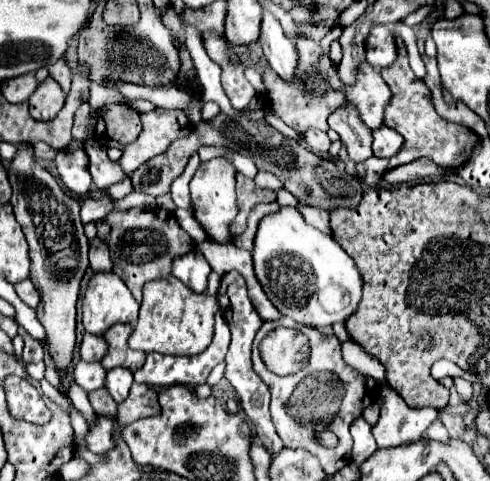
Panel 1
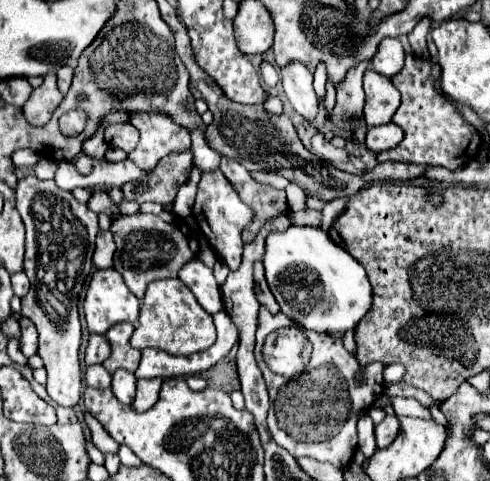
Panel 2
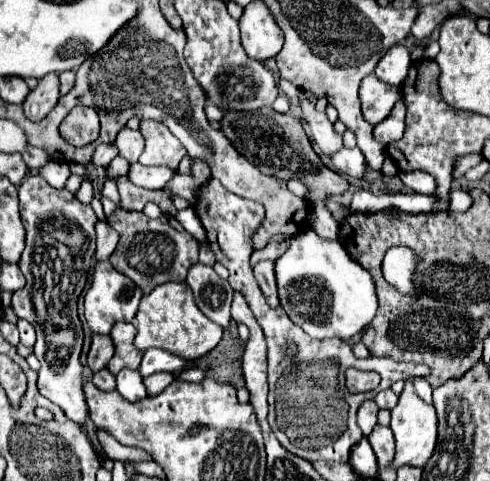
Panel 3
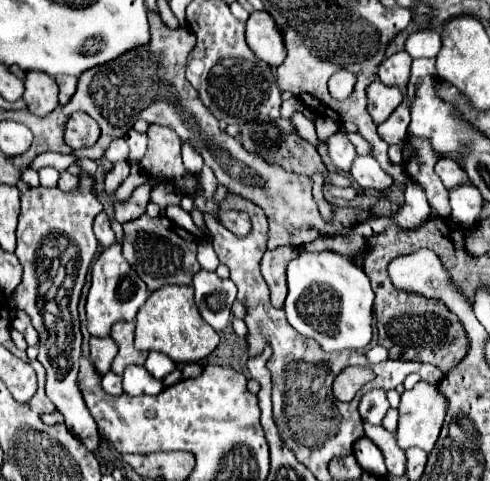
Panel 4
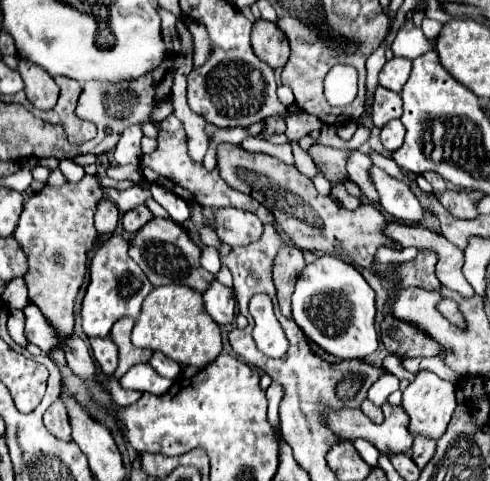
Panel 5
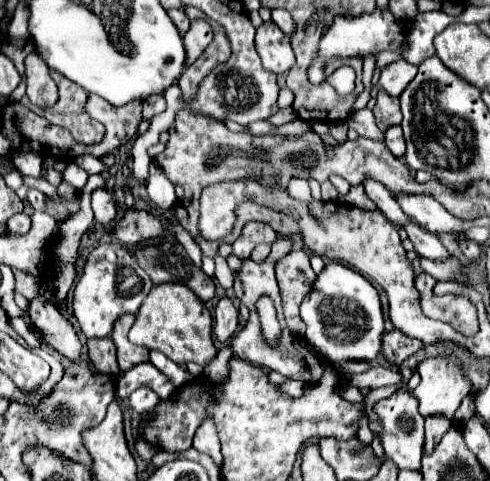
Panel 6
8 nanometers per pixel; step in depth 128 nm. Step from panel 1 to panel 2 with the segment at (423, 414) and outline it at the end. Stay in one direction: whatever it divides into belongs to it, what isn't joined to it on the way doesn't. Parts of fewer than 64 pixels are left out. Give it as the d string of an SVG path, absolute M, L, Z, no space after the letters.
M386 416L386 420L376 426L376 442L378 442L378 448L386 448L388 444L392 444L392 440L396 438L398 428L400 428L398 426L398 420L394 416Z

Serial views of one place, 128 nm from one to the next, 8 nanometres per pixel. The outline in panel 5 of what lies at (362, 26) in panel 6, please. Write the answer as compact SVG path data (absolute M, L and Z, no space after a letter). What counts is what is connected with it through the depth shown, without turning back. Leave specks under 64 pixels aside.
M424 18L424 22L422 22L422 32L424 32L424 36L426 36L432 44L436 42L436 36L440 34L440 28L442 28L442 24L436 22L436 20Z

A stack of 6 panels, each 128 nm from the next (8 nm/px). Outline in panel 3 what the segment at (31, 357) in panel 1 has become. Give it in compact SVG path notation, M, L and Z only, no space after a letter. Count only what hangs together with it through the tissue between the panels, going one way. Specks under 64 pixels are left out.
M18 320L18 330L20 330L22 344L26 344L26 346L32 348L34 342L36 342L36 332L34 332L32 324L28 324L28 320Z

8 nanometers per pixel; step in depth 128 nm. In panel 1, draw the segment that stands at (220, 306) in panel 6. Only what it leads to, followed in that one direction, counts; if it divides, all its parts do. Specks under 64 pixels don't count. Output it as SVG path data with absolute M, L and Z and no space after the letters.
M200 250L188 252L180 258L174 260L174 270L172 274L182 280L186 286L190 286L194 292L204 294L206 286L208 286L208 274L210 274L210 264L206 262L206 258L202 256Z

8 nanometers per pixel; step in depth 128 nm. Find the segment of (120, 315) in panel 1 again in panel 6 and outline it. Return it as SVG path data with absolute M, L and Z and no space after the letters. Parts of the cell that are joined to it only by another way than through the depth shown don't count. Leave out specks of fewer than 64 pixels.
M102 244L94 248L86 260L82 278L74 288L72 308L80 324L80 330L86 338L106 338L112 332L112 326L120 314L138 312L140 304L148 296L152 280L136 264L136 258L130 250L118 244Z

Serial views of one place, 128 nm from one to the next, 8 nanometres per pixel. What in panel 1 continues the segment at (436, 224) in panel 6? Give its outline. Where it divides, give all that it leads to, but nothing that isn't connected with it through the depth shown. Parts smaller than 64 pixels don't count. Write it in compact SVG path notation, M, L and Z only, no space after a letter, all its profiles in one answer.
M312 128L308 132L304 132L304 140L308 144L308 148L316 154L326 154L328 148L330 148L330 138L326 132L318 130L318 128Z

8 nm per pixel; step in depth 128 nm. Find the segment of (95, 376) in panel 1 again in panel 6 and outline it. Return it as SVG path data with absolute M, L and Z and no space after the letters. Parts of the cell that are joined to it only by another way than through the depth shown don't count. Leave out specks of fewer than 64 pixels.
M136 388L136 390L130 394L128 400L130 400L130 406L132 406L136 412L144 414L144 412L156 408L156 404L160 404L162 398L160 398L156 392L152 392L150 388Z

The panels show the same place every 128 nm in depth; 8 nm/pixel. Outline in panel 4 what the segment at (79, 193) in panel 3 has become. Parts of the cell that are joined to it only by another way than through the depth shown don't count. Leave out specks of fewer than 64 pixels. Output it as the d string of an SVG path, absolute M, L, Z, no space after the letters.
M64 170L64 172L60 174L58 188L60 188L60 190L64 190L64 192L68 192L70 188L74 190L76 186L78 186L78 176L74 176L74 174L70 174L70 172L66 172L66 170Z

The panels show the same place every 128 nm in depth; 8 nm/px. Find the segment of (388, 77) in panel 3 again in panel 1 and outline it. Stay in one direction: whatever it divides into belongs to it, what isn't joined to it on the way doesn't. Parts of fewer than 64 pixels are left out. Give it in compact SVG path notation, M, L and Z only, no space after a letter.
M380 24L370 28L370 36L366 40L366 60L374 68L388 68L394 64L398 56L396 38L390 26Z

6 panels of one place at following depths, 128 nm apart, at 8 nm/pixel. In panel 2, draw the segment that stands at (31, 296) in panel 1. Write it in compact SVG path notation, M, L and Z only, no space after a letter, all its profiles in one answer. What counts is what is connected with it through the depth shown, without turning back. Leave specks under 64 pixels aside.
M16 272L12 274L12 288L14 288L14 294L16 296L24 296L30 288L30 282L28 282L28 276L24 272Z

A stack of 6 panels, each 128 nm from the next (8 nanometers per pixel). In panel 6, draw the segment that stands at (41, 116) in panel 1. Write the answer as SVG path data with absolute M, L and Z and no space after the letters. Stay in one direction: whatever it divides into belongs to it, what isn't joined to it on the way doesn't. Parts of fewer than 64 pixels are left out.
M36 52L26 56L26 84L26 94L32 104L40 108L50 108L58 100L58 88L48 74L48 66Z

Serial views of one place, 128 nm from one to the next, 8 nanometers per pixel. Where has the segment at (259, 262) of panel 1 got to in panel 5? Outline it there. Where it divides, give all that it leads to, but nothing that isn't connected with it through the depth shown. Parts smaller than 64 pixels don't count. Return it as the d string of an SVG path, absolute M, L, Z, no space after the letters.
M322 256L308 264L292 294L292 316L306 338L342 360L366 358L378 348L374 314L374 290L352 264L336 256Z

